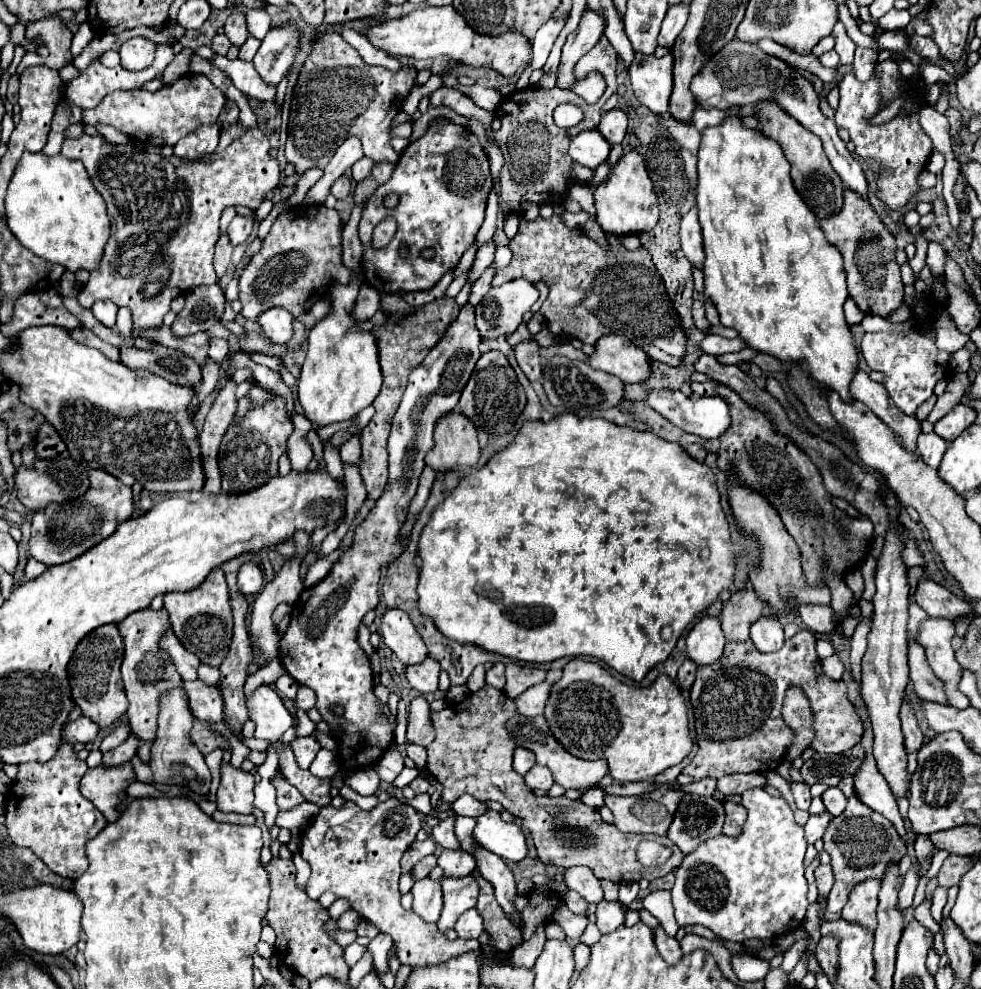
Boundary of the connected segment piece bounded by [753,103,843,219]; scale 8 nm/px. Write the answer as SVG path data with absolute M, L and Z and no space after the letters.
M757 103L753 117L759 121L759 131L781 145L787 161L791 163L791 181L809 209L819 219L837 213L843 205L843 183L829 163L821 139L807 131L799 121L791 119L791 115L787 115L787 111L783 111L777 103Z

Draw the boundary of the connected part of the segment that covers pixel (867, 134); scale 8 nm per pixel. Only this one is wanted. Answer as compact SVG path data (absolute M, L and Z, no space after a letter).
M847 73L839 83L841 101L835 113L835 121L839 127L845 127L851 133L851 141L855 143L855 153L861 159L877 161L881 165L881 173L877 175L875 195L893 211L903 211L917 195L919 191L917 179L921 171L927 167L933 151L933 143L919 123L919 109L925 105L925 91L923 89L919 91L919 89L921 87L917 87L917 83L913 81L909 81L909 87L907 83L903 83L899 93L899 97L903 97L903 105L897 117L887 123L873 125L871 119L887 105L879 91L879 77L873 75L869 81L861 83L855 79L853 73Z

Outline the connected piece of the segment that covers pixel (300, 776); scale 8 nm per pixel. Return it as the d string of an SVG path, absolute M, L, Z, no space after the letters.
M273 743L277 755L279 755L279 773L303 793L303 797L319 807L329 805L331 795L329 795L329 779L317 779L311 775L311 771L303 771L297 767L293 751L289 745L281 747L281 743Z

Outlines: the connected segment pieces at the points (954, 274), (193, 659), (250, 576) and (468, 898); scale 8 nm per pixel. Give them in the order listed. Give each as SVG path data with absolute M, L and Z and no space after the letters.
M947 255L947 265L945 265L945 277L957 285L963 285L965 283L965 277L963 277L963 271L961 267Z
M167 631L161 639L161 647L171 655L171 659L175 661L177 665L177 671L181 673L183 681L193 681L197 679L197 667L201 665L199 663L199 657L197 655L191 655L173 635L173 631Z
M253 561L243 563L243 567L239 569L239 575L237 575L237 585L239 585L239 591L243 595L259 593L259 589L263 587L263 571L261 571L261 567L257 563L253 563Z
M467 875L461 879L443 879L441 887L443 887L445 903L443 903L443 911L441 911L441 919L437 921L437 927L441 933L445 933L445 931L453 929L453 925L461 913L475 907L479 887L477 887L477 881L473 879L473 875Z

